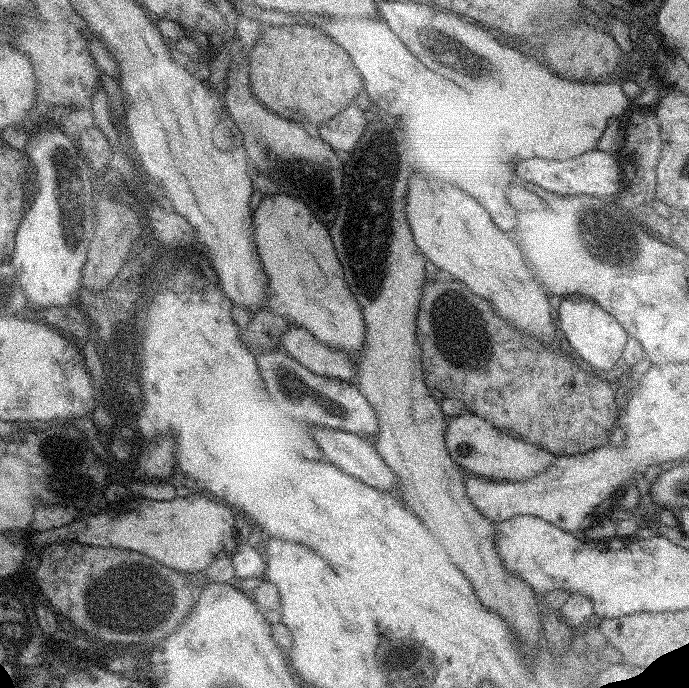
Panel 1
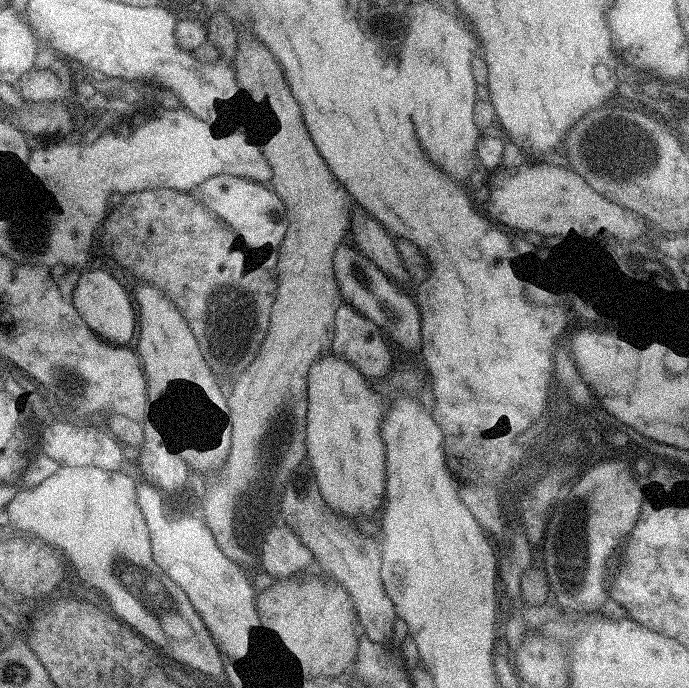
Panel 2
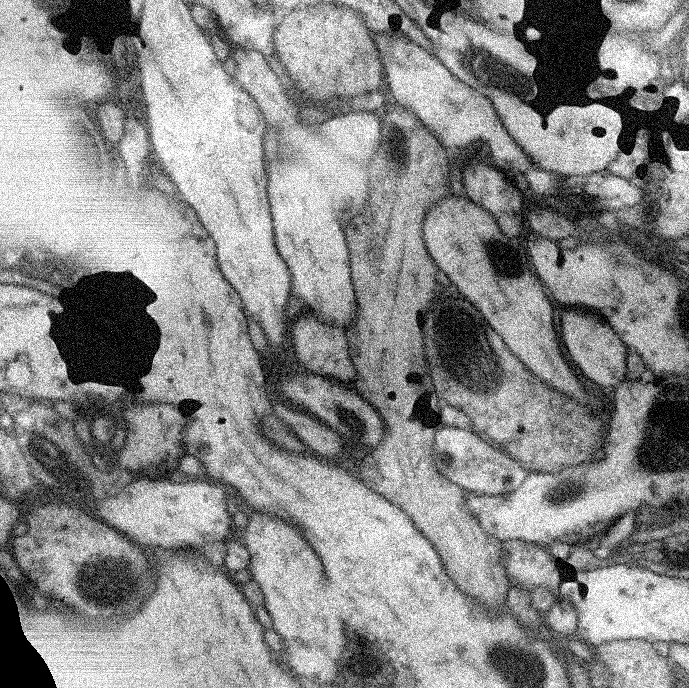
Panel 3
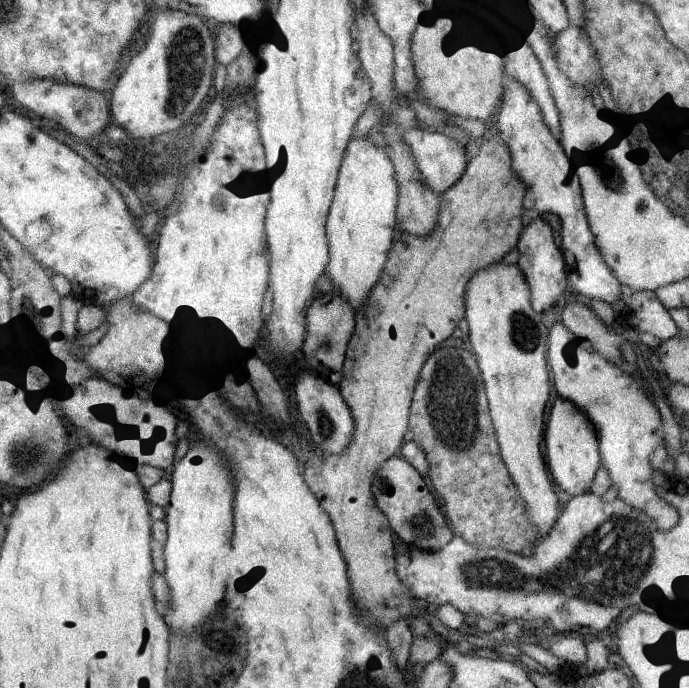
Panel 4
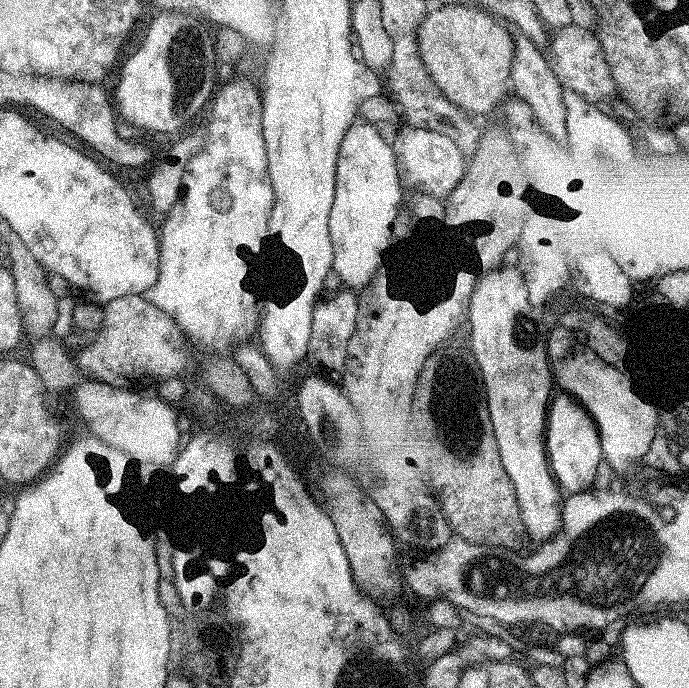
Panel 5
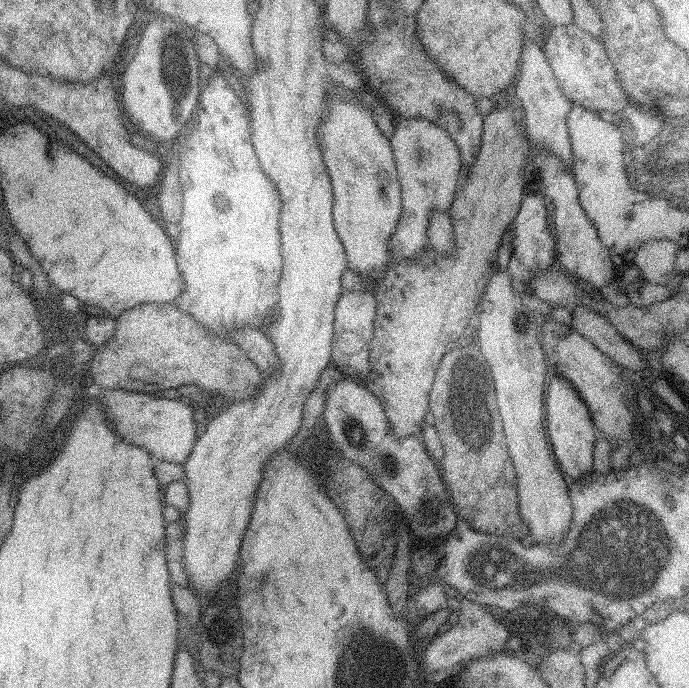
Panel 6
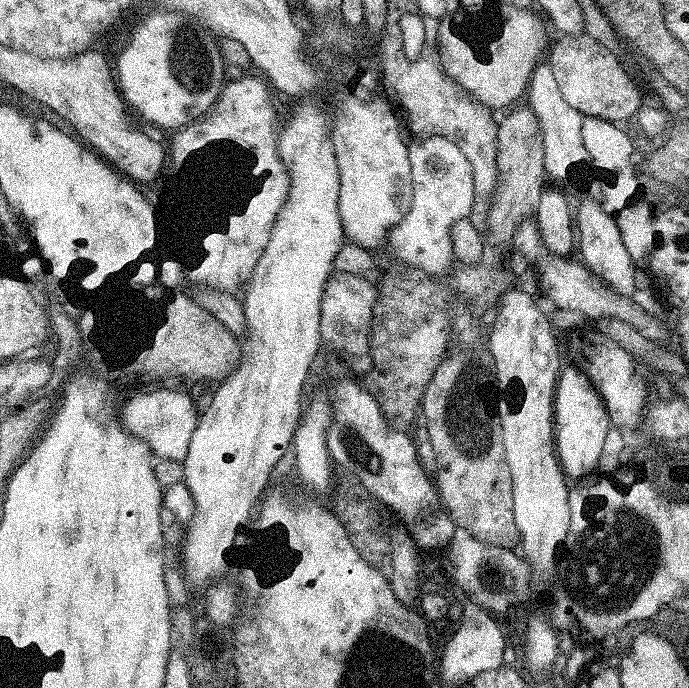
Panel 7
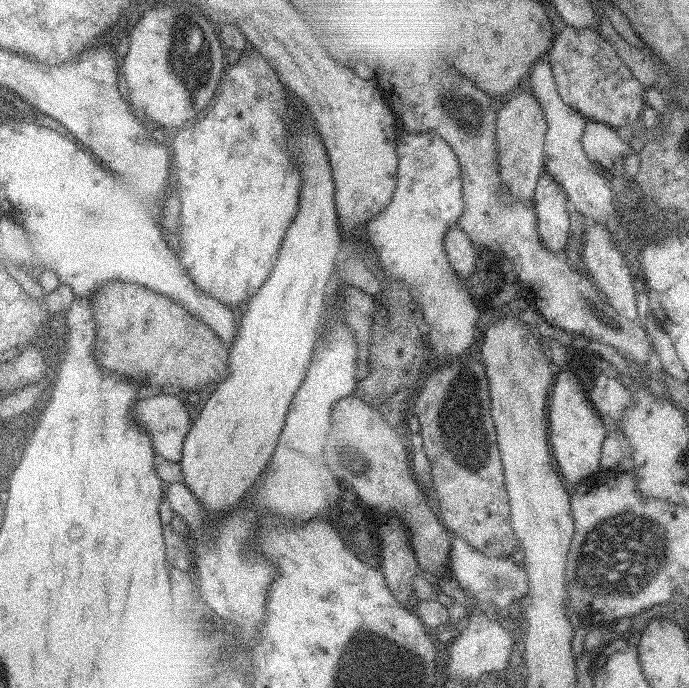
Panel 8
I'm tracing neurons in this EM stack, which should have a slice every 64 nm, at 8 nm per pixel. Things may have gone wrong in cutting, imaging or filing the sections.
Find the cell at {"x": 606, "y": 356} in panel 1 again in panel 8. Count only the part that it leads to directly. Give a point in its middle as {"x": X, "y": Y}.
{"x": 577, "y": 433}

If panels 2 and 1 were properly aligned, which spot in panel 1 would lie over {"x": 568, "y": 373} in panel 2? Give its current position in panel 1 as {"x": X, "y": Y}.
{"x": 120, "y": 366}

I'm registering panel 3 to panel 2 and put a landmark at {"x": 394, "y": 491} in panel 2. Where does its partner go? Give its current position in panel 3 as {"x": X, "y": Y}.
{"x": 258, "y": 212}

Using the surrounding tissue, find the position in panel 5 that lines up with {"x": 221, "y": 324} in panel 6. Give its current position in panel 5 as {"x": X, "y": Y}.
{"x": 205, "y": 322}

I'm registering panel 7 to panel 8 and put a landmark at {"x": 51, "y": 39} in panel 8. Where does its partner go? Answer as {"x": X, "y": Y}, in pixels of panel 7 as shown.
{"x": 43, "y": 25}

